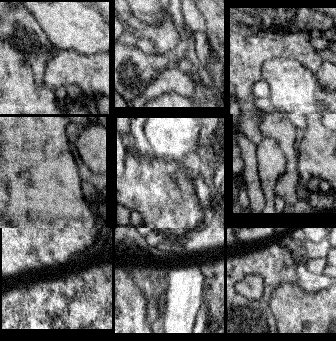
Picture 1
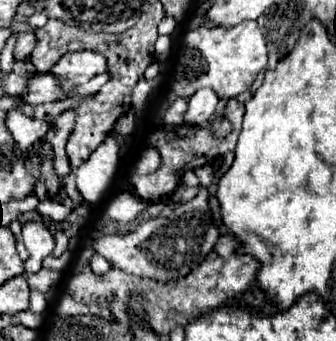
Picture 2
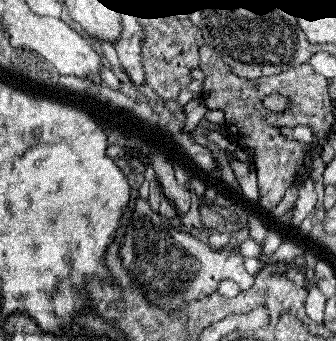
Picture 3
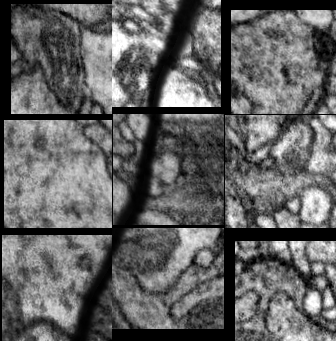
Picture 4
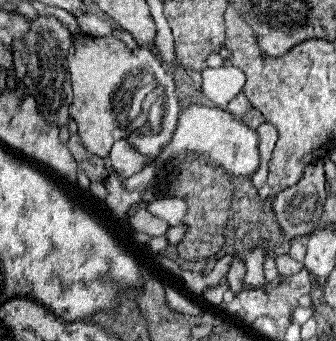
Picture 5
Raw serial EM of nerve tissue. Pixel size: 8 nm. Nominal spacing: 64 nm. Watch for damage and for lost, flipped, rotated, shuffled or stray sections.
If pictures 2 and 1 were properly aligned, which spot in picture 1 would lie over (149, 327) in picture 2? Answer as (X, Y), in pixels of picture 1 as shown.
(175, 309)

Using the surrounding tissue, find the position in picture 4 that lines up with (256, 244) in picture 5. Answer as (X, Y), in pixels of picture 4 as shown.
(253, 198)

